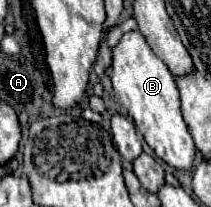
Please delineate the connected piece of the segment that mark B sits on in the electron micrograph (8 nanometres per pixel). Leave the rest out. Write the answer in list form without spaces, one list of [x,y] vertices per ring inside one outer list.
[[[141,32],[123,34],[119,44],[111,50],[113,58],[113,90],[119,102],[127,108],[137,130],[143,134],[149,148],[169,166],[179,172],[187,172],[195,160],[195,142],[181,116],[179,90],[171,70],[153,54]]]

